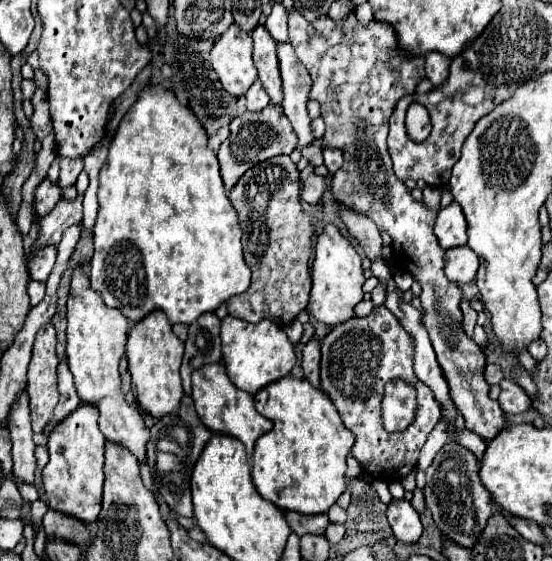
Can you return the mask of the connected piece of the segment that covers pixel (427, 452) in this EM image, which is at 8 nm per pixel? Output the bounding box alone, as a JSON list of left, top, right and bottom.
[417,419,451,471]

